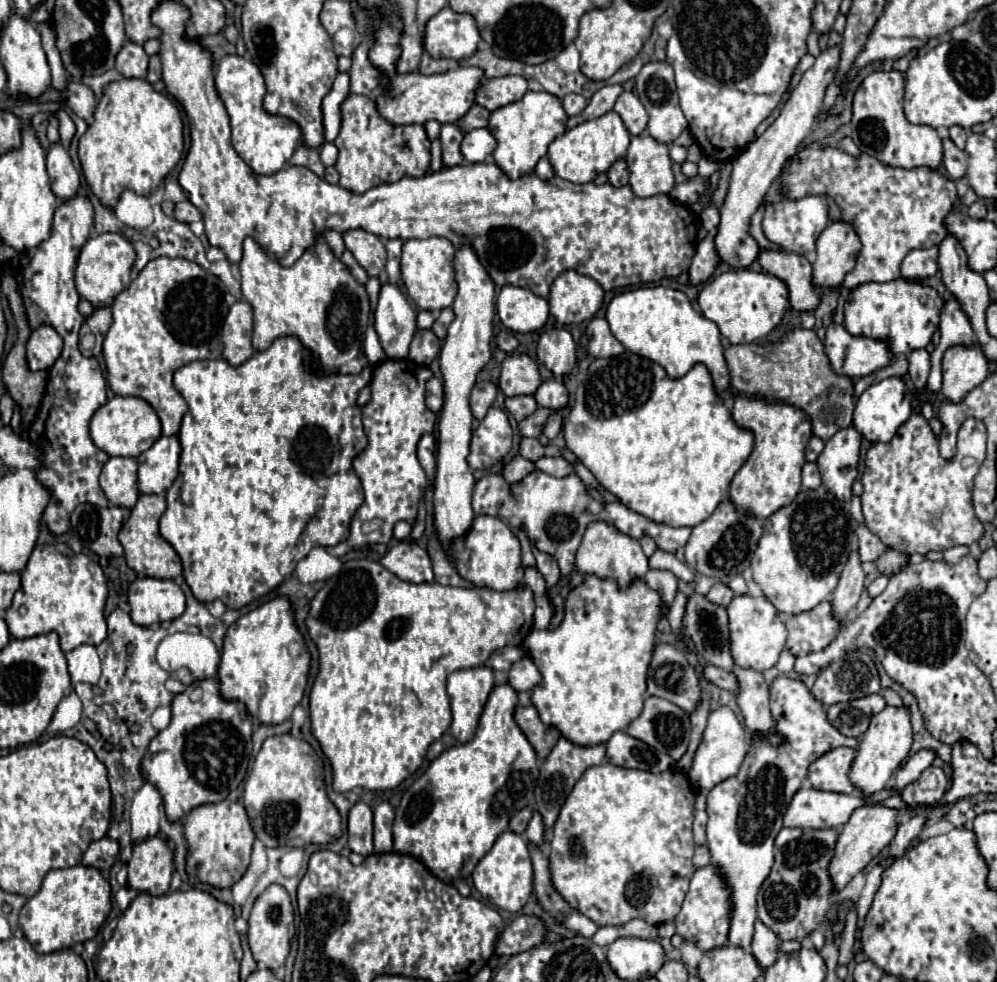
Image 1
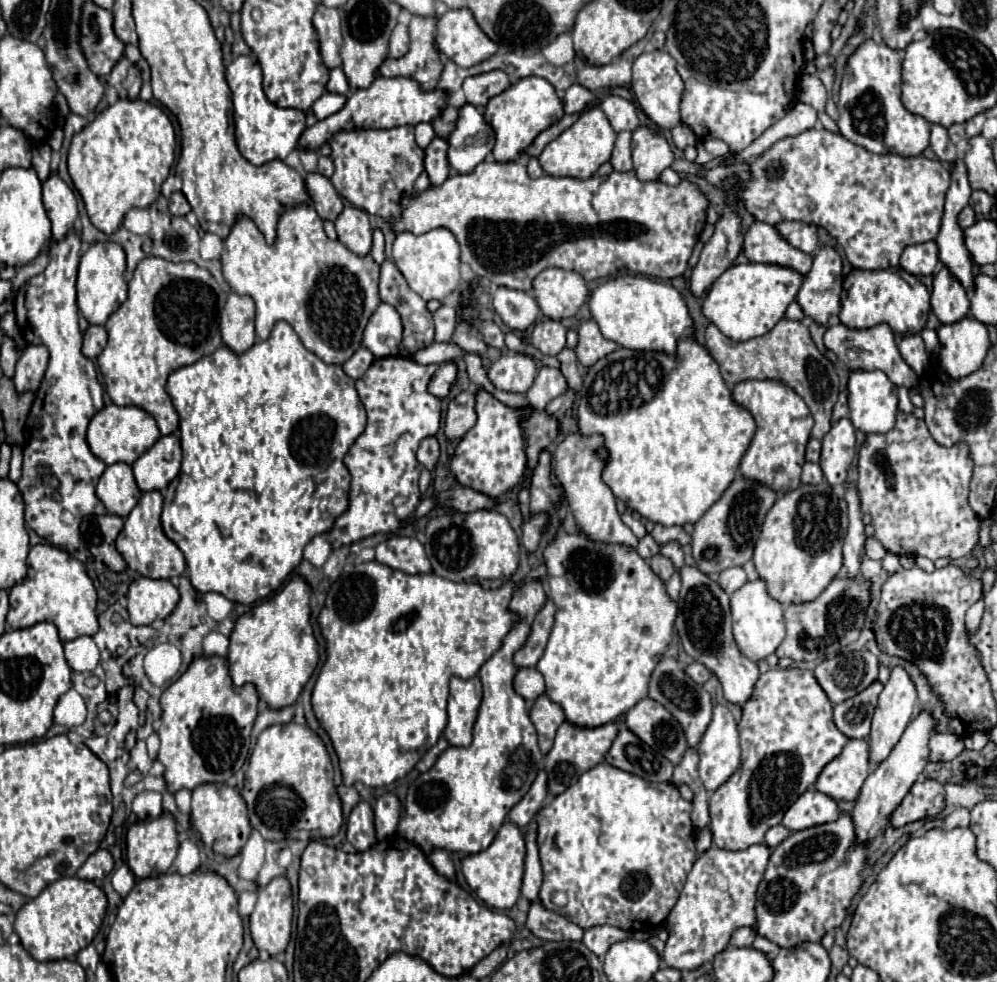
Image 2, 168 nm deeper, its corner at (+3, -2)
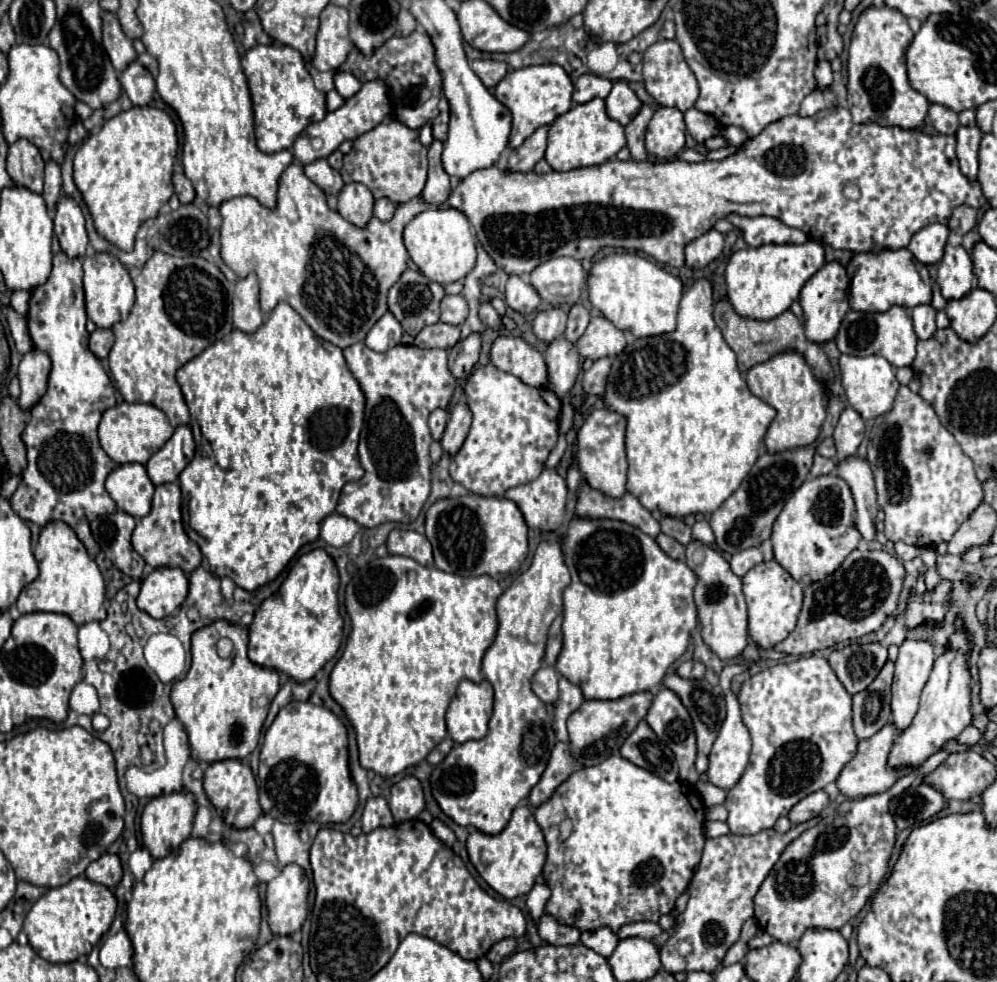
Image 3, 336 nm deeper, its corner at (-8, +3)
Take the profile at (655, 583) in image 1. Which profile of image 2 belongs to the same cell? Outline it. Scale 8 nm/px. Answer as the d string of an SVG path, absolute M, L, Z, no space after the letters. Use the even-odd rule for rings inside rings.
M654 554L654 558L650 558L650 566L652 566L652 570L654 570L664 582L668 582L670 576L674 574L674 564L672 564L672 560L668 560L668 558L662 556L662 554Z

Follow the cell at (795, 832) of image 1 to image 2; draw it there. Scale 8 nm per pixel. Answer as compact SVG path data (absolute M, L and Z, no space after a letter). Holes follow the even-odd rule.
M782 824L772 826L772 828L766 832L766 844L768 844L770 848L776 848L786 836L788 836L788 830L786 830Z

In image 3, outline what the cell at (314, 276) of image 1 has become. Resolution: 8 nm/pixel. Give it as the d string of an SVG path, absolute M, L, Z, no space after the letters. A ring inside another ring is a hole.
M293 163L285 169L279 181L277 209L271 211L263 207L253 197L235 197L225 201L219 211L223 217L221 227L221 257L231 267L239 279L255 273L261 287L261 309L271 313L279 303L289 303L303 321L325 341L345 349L349 345L365 341L369 329L389 311L387 309L387 291L407 269L407 249L403 245L405 225L419 213L429 209L429 203L423 197L415 197L405 205L399 205L393 219L383 223L377 217L361 231L339 213L331 211L325 201L325 193L305 177L301 163ZM315 245L315 277L309 277L307 267L311 263L311 251Z

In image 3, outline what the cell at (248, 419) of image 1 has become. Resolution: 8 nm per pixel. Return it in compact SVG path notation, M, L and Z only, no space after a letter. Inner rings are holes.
M287 303L277 305L269 313L263 327L259 327L255 333L241 333L241 331L233 329L227 337L209 345L201 355L191 359L189 363L185 363L177 371L177 383L185 395L185 401L191 411L191 429L193 429L193 439L197 445L193 461L183 469L183 473L179 477L181 489L187 491L189 527L197 533L197 537L193 537L193 541L199 545L203 557L209 561L213 575L229 577L237 587L241 587L245 591L255 591L257 587L275 581L279 577L279 573L289 565L289 561L297 555L297 551L303 545L313 543L319 537L321 523L325 517L329 517L335 511L343 485L363 477L365 471L359 465L357 443L359 443L359 431L363 427L363 417L365 417L365 393L363 393L359 381L349 371L345 357L341 357L341 349L331 343L327 343L327 347L325 347L325 343L309 329L309 325ZM317 461L325 463L325 469L321 473L317 473L313 469L313 465Z

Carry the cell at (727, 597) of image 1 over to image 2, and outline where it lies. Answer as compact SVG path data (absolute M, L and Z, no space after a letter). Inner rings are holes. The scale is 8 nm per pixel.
M732 566L730 570L722 570L722 574L718 576L718 584L728 594L736 592L744 582L746 582L746 572L744 572L742 566Z

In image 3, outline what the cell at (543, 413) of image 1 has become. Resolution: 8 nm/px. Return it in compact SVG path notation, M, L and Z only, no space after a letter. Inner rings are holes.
M599 359L591 365L591 369L587 369L583 373L583 379L581 379L581 385L583 385L583 391L587 395L595 395L599 397L605 389L605 377L609 373L609 359Z

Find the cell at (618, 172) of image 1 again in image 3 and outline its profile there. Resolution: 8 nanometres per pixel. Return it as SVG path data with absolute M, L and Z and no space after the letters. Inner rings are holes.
M643 105L641 113L637 113L637 117L633 117L633 121L625 127L627 149L629 149L633 161L647 161L647 151L645 151L643 139L645 139L645 129L647 129L651 117L653 117L653 109L649 105Z

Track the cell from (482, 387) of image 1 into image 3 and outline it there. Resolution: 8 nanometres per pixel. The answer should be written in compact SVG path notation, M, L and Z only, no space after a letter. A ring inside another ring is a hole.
M459 401L449 415L449 421L447 421L447 427L445 427L445 433L443 433L443 439L441 439L445 453L455 455L461 449L461 445L463 445L467 433L469 433L471 421L473 421L471 409L467 407L465 401Z

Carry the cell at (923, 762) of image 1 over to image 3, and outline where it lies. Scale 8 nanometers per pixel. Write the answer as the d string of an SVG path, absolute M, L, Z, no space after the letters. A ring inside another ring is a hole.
M969 725L969 727L965 727L965 729L963 729L963 733L957 737L957 743L967 745L967 747L973 747L975 743L979 743L979 739L981 739L979 729L977 729L977 727L973 727L973 725Z

